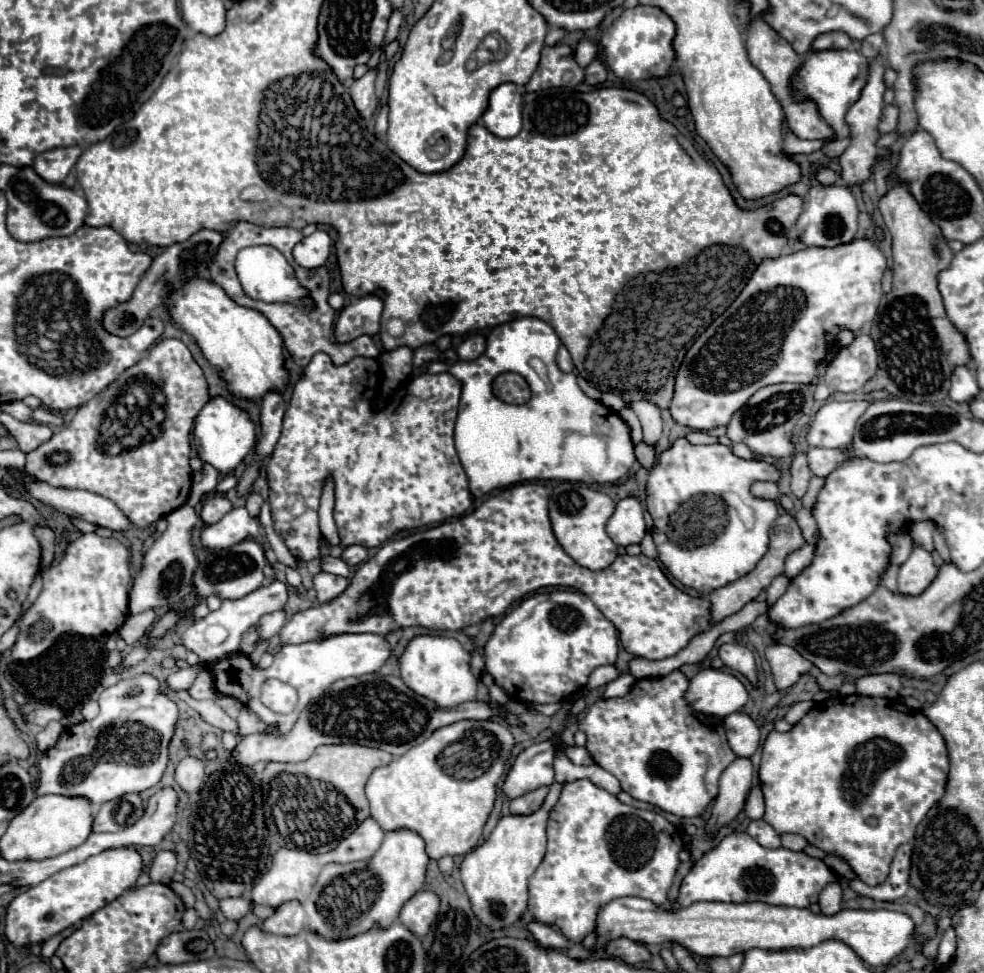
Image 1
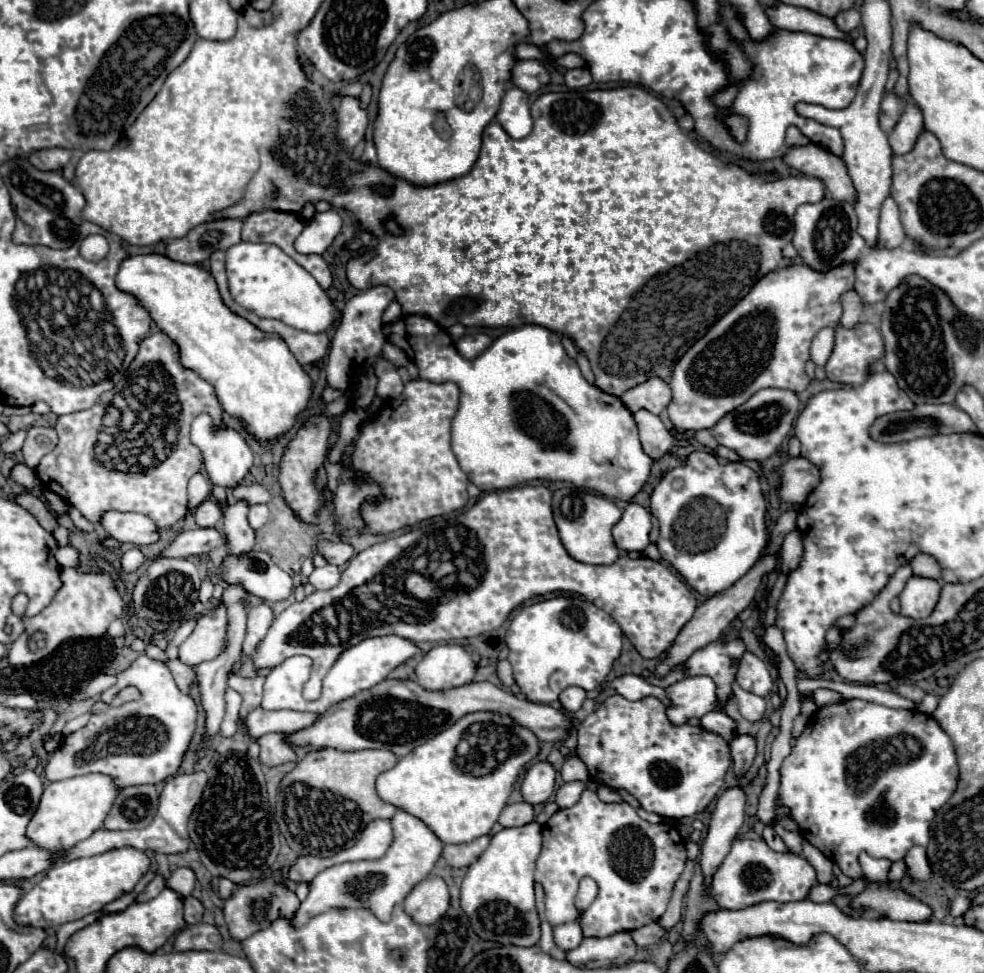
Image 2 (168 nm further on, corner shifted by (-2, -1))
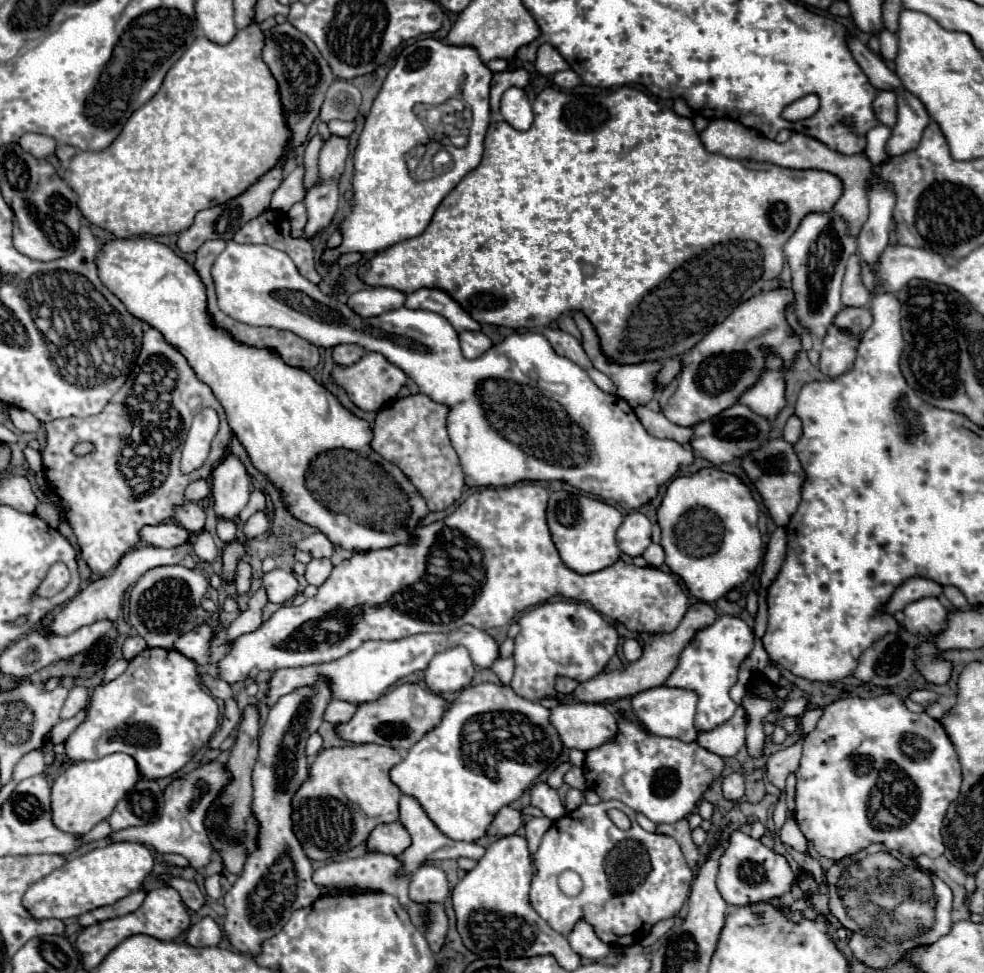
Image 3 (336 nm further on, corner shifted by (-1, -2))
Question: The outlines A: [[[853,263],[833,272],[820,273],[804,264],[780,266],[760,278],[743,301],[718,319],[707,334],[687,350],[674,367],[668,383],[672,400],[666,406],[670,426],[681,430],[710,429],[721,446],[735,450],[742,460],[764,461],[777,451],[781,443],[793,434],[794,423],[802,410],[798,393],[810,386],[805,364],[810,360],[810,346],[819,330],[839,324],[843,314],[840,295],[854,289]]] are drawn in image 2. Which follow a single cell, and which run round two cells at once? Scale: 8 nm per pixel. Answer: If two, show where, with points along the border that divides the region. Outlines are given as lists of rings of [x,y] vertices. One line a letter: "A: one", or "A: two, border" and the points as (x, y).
A: two, border (797, 393), (790, 389), (761, 388), (736, 408), (726, 413), (710, 429)

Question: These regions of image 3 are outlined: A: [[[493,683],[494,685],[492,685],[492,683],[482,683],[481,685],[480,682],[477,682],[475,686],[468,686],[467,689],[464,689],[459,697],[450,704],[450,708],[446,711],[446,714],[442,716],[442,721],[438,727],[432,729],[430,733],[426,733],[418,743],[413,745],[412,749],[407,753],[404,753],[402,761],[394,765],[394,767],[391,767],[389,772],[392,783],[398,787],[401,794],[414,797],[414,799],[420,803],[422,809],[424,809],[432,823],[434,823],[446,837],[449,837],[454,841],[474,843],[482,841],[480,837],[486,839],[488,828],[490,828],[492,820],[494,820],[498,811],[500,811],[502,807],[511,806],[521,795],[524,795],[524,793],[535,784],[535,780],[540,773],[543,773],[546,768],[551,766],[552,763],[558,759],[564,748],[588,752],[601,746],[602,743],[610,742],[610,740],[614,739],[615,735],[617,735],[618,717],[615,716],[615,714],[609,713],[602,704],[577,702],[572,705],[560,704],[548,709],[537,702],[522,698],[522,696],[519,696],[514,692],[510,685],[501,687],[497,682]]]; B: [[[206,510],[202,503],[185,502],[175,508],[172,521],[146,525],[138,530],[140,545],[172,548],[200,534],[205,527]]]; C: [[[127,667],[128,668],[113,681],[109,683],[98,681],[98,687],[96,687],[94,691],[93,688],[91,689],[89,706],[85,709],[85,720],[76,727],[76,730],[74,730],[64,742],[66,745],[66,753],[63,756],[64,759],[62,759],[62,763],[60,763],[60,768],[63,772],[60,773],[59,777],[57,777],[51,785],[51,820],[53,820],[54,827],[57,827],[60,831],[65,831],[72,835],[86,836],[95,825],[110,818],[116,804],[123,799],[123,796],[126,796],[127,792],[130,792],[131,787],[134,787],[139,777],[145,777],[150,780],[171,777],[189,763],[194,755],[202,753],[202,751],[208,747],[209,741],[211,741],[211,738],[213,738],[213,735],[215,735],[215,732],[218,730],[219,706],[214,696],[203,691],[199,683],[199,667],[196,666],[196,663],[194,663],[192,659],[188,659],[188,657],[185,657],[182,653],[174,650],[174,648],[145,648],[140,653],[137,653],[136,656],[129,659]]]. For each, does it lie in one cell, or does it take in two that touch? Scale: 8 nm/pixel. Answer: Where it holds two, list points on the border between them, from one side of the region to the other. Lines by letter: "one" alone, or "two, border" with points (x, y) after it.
A: two, border (549, 709), (548, 720), (565, 747)
B: two, border (173, 520), (186, 528), (192, 536)
C: two, border (62, 770), (76, 762), (101, 758), (112, 752), (123, 752), (135, 762), (140, 776)

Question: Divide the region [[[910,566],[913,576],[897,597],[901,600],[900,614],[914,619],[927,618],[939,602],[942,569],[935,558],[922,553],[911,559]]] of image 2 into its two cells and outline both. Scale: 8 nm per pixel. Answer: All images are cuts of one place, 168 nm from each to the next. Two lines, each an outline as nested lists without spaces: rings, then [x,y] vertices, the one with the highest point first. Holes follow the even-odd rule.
[[[920,553],[914,556],[910,566],[913,575],[917,577],[941,581],[942,569],[939,567],[939,562],[927,554]]]
[[[911,576],[897,597],[901,600],[900,614],[914,619],[927,618],[937,606],[941,590],[941,581]]]

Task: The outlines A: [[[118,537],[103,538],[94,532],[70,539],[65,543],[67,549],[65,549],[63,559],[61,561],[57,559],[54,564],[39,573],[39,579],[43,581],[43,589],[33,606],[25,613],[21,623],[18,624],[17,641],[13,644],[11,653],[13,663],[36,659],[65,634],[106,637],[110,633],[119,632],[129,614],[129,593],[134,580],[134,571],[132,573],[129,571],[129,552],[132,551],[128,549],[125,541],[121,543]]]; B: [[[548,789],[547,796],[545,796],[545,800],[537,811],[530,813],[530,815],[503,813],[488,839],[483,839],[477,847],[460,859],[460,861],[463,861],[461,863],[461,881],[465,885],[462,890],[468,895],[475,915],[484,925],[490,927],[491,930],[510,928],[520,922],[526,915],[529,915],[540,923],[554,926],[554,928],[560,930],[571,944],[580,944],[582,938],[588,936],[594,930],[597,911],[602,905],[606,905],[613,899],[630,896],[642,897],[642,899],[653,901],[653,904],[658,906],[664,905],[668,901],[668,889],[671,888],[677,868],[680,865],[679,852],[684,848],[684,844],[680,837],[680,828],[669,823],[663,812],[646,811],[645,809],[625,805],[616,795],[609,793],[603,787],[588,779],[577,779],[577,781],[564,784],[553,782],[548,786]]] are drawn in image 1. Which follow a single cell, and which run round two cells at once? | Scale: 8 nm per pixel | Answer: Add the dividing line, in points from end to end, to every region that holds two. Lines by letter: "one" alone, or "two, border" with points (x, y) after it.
A: one
B: two, border (563, 784), (548, 815), (544, 855), (528, 878), (527, 914)

